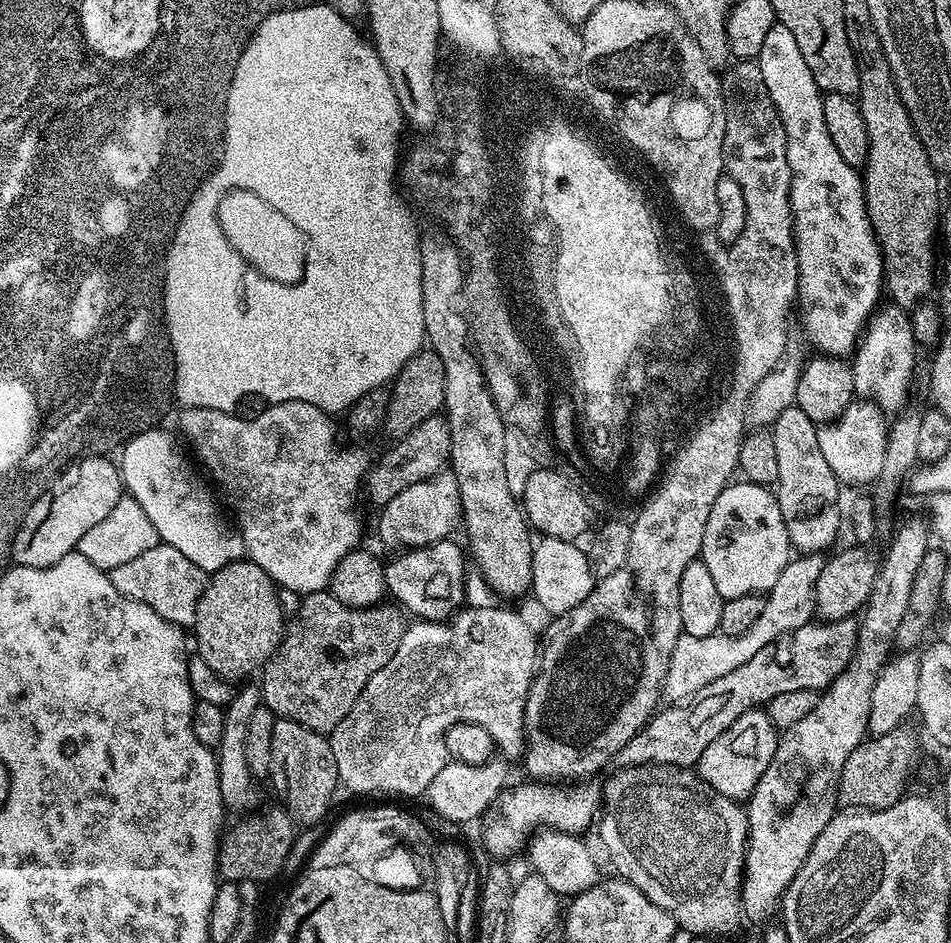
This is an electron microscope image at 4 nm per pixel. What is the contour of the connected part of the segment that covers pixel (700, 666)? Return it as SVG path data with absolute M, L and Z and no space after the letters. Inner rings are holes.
M818 554L799 555L791 559L765 595L762 612L745 635L728 636L719 632L706 638L695 638L694 635L681 633L671 655L670 666L667 667L663 697L671 703L685 703L710 682L730 674L732 670L748 662L759 650L771 647L776 638L784 634L791 635L802 625L809 623L815 613L815 588L823 565L823 557Z

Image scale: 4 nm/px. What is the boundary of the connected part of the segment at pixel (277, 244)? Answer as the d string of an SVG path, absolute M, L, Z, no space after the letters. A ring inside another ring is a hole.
M232 190L220 203L219 220L229 242L261 275L280 284L296 284L303 278L308 250L300 225L274 210L268 200L253 192Z

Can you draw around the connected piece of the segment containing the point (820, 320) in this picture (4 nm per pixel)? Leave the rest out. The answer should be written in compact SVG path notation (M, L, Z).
M779 22L772 27L770 34L766 34L766 42L762 42L762 50L758 57L758 63L762 70L762 82L766 82L766 90L770 90L770 98L782 118L782 126L786 130L786 158L790 162L790 206L792 207L792 232L796 235L796 257L798 258L798 310L804 315L804 332L808 335L810 343L816 347L817 353L826 356L839 356L848 358L855 353L858 337L865 330L865 324L876 312L878 305L885 295L884 286L884 256L880 252L880 244L876 240L876 235L872 229L872 223L866 210L864 201L864 181L861 173L852 168L846 162L842 162L842 154L834 147L834 142L830 139L830 133L826 130L826 118L822 115L824 96L821 93L818 82L814 82L814 74L810 74L810 66L806 66L806 58L802 58L802 50L798 50L798 42L794 42L794 34L786 30Z

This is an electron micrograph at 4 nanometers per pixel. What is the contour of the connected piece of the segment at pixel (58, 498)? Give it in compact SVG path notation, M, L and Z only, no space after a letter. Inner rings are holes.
M85 456L77 469L64 483L56 488L53 500L46 498L32 511L20 538L16 543L16 557L27 564L52 565L58 556L74 547L80 546L82 534L93 526L98 526L102 518L106 518L118 506L125 495L124 477L115 459L108 456Z

